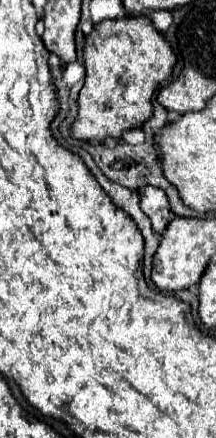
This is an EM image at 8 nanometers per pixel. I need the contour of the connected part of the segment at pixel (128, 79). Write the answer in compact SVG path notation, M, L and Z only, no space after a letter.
M126 16L118 22L100 22L94 26L92 34L86 36L84 66L86 80L78 96L80 112L76 122L72 124L72 136L78 140L104 142L106 138L114 138L120 142L124 132L140 128L146 120L152 118L152 94L172 74L176 66L176 54L168 40L154 28L148 16Z

